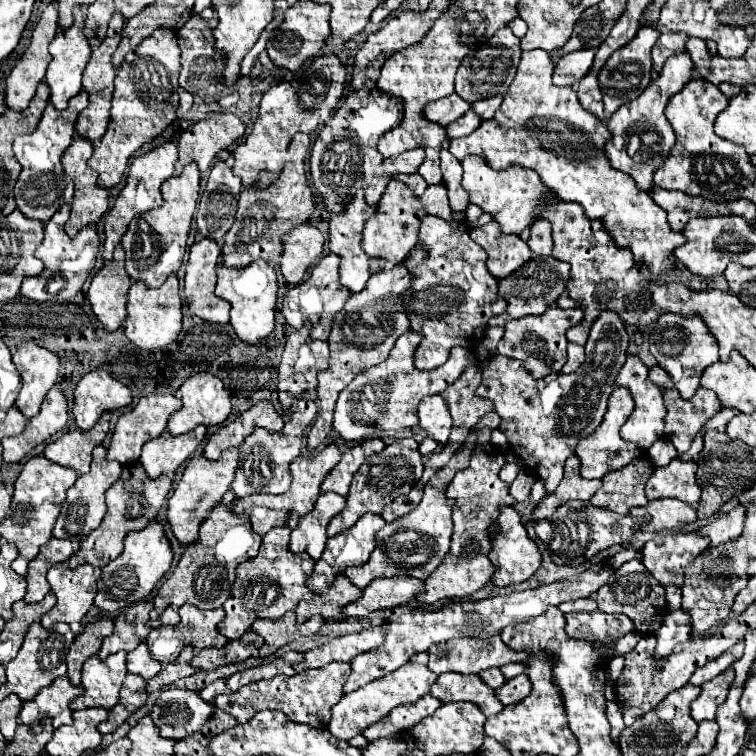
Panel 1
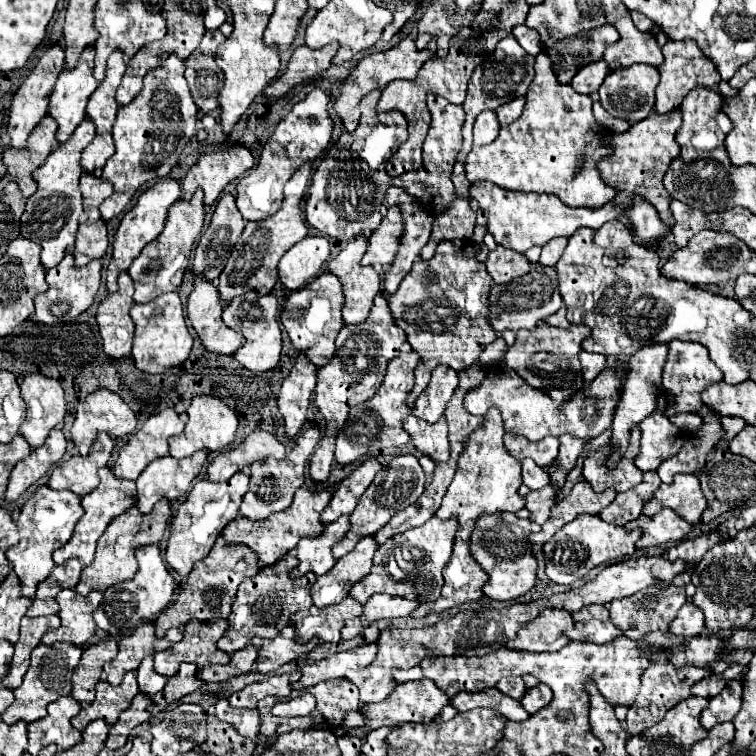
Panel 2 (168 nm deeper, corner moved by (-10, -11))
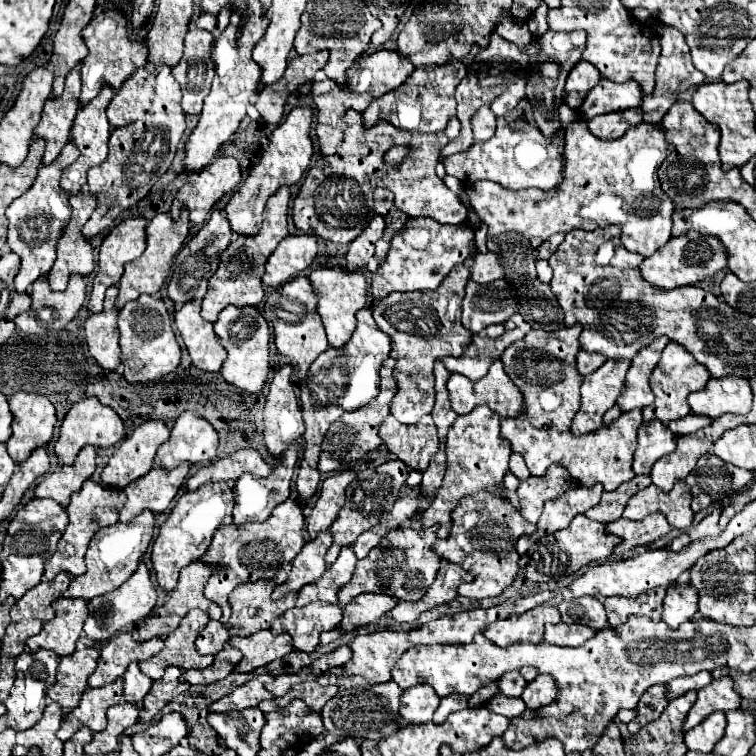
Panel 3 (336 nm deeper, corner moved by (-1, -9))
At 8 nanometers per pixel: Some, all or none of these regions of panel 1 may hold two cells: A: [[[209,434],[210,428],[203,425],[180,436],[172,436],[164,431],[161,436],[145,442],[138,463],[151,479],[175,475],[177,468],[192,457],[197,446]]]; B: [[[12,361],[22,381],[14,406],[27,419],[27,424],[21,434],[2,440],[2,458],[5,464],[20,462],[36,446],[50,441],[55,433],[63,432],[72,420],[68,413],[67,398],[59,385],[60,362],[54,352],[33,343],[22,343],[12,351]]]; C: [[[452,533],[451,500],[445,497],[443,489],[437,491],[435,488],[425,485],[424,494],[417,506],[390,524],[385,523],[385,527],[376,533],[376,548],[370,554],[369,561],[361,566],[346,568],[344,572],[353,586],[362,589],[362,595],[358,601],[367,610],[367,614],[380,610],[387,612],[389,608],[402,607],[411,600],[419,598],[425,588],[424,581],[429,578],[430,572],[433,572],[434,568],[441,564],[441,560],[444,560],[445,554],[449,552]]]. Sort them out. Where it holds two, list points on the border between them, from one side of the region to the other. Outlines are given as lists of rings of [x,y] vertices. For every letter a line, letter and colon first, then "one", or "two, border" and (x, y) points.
A: one
B: two, border (58, 384), (46, 393), (37, 413), (27, 421)
C: two, border (423, 581), (410, 575), (377, 577), (362, 589)

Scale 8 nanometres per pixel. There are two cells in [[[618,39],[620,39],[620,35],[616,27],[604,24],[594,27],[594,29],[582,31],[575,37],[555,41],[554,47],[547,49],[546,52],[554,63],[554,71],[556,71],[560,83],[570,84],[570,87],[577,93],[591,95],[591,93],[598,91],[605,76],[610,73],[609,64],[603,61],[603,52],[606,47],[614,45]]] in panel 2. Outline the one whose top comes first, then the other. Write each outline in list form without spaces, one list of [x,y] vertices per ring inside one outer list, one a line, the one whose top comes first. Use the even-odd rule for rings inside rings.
[[[604,24],[594,29],[582,31],[579,35],[554,42],[554,47],[547,49],[554,63],[560,83],[570,84],[571,78],[581,67],[603,60],[606,47],[614,45],[620,35],[611,24]]]
[[[606,61],[589,63],[581,67],[571,78],[570,87],[577,93],[591,95],[598,91],[608,73],[610,73],[610,68]]]

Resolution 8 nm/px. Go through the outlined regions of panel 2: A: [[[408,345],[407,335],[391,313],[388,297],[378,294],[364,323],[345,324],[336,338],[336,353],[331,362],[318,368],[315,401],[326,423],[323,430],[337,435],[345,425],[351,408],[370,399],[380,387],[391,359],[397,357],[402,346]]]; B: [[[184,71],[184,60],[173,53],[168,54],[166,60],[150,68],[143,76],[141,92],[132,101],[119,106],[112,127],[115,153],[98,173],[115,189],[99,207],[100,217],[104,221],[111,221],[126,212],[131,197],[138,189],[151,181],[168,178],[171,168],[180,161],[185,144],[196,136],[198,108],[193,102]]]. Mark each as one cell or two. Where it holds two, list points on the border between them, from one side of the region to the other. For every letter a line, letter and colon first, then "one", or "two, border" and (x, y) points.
A: one
B: one

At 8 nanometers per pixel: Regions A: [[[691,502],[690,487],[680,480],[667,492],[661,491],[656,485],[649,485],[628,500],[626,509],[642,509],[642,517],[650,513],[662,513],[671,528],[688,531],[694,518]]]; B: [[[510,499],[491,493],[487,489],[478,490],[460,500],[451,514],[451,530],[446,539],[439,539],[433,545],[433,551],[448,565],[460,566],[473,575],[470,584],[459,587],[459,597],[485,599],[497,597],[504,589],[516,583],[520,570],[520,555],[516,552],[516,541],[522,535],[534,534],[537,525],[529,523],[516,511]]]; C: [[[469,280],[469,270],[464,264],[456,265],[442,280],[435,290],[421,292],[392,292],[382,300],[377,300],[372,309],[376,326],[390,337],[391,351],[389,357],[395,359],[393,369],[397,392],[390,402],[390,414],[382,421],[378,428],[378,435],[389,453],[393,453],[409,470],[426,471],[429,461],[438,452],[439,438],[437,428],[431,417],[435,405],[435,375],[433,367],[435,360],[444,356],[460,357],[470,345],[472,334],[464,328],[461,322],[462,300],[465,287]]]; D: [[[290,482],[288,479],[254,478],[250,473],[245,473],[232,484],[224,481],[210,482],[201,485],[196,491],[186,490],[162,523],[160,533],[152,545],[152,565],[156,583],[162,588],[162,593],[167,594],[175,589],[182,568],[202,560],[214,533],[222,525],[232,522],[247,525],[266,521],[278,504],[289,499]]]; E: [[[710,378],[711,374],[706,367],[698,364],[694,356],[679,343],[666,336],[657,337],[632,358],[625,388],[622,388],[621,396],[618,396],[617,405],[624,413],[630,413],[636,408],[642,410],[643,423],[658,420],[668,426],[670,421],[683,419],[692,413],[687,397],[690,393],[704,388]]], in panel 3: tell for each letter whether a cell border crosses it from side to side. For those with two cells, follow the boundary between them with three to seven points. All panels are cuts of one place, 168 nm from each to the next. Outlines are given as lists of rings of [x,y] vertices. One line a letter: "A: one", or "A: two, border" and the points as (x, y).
A: one
B: one
C: two, border (390, 414), (403, 424), (411, 424), (426, 414), (430, 414)
D: two, border (232, 484), (234, 499), (232, 508), (233, 521)
E: two, border (670, 340), (649, 376), (653, 401), (641, 409)

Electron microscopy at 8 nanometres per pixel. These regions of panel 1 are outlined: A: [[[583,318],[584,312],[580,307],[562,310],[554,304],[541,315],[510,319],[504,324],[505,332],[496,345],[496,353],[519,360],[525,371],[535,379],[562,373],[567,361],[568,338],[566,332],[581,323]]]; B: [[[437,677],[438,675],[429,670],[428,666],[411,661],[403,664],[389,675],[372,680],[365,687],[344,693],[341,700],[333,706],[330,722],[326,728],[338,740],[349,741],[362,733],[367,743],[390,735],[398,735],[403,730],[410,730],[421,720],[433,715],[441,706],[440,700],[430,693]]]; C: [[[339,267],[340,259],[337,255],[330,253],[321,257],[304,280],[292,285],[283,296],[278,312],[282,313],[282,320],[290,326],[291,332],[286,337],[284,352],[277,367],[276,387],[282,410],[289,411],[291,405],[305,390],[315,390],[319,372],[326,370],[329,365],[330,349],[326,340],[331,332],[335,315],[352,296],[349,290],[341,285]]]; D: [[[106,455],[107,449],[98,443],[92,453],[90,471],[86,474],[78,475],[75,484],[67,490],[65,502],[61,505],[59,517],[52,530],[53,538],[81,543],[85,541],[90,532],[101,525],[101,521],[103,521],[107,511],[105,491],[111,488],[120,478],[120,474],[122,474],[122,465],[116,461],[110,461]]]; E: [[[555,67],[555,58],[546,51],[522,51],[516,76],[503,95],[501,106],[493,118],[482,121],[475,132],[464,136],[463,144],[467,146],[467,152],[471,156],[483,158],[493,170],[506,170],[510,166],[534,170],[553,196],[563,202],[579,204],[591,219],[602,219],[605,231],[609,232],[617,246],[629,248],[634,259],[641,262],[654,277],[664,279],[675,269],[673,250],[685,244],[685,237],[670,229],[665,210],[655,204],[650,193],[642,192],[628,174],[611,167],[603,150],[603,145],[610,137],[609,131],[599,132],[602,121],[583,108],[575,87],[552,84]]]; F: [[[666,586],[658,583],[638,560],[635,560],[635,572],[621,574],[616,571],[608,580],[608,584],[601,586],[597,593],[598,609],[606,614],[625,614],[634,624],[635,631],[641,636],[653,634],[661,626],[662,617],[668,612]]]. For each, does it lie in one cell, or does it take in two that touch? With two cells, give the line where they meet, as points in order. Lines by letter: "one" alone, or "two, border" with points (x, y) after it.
A: one
B: two, border (429, 693), (422, 695), (415, 701), (395, 706), (381, 719), (368, 725), (362, 732)
C: two, border (291, 330), (298, 329), (308, 321), (311, 325), (309, 334), (314, 339), (325, 341)
D: one
E: one
F: one

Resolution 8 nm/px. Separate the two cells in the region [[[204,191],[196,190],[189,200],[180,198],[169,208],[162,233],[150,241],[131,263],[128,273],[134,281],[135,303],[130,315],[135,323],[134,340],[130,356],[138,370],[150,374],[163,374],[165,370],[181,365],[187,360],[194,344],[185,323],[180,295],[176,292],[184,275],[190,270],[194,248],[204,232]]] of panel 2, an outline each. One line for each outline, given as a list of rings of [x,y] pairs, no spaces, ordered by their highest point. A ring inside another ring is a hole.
[[[196,190],[189,200],[180,198],[169,208],[167,222],[162,233],[150,241],[131,263],[128,273],[134,281],[135,303],[145,304],[158,299],[165,293],[176,291],[190,270],[194,248],[200,234],[204,232],[205,211],[204,191]]]
[[[176,291],[165,293],[149,303],[134,303],[130,315],[135,323],[134,340],[130,356],[138,370],[150,374],[163,374],[165,370],[181,365],[187,360],[194,344],[185,323],[180,295]]]

